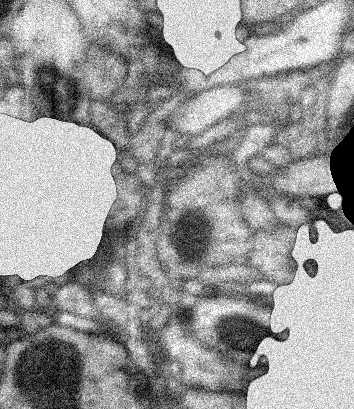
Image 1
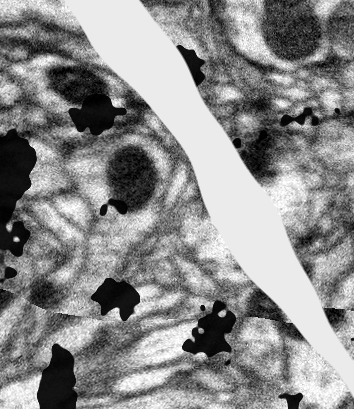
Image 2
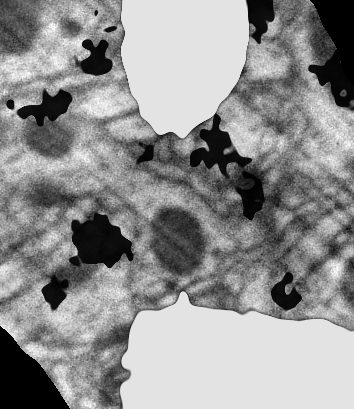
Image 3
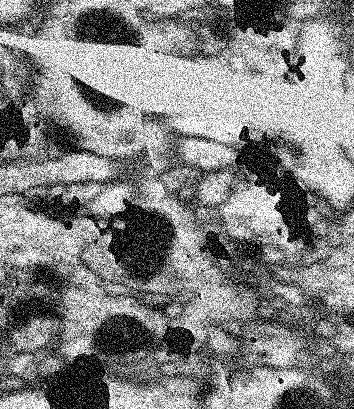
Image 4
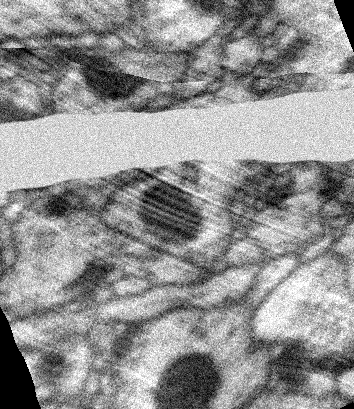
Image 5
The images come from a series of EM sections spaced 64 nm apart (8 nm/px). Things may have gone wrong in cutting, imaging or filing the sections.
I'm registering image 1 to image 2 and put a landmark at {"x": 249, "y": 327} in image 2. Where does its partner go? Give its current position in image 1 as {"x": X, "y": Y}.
{"x": 114, "y": 90}

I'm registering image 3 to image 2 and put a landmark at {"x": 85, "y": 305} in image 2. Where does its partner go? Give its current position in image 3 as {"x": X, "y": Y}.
{"x": 78, "y": 159}

